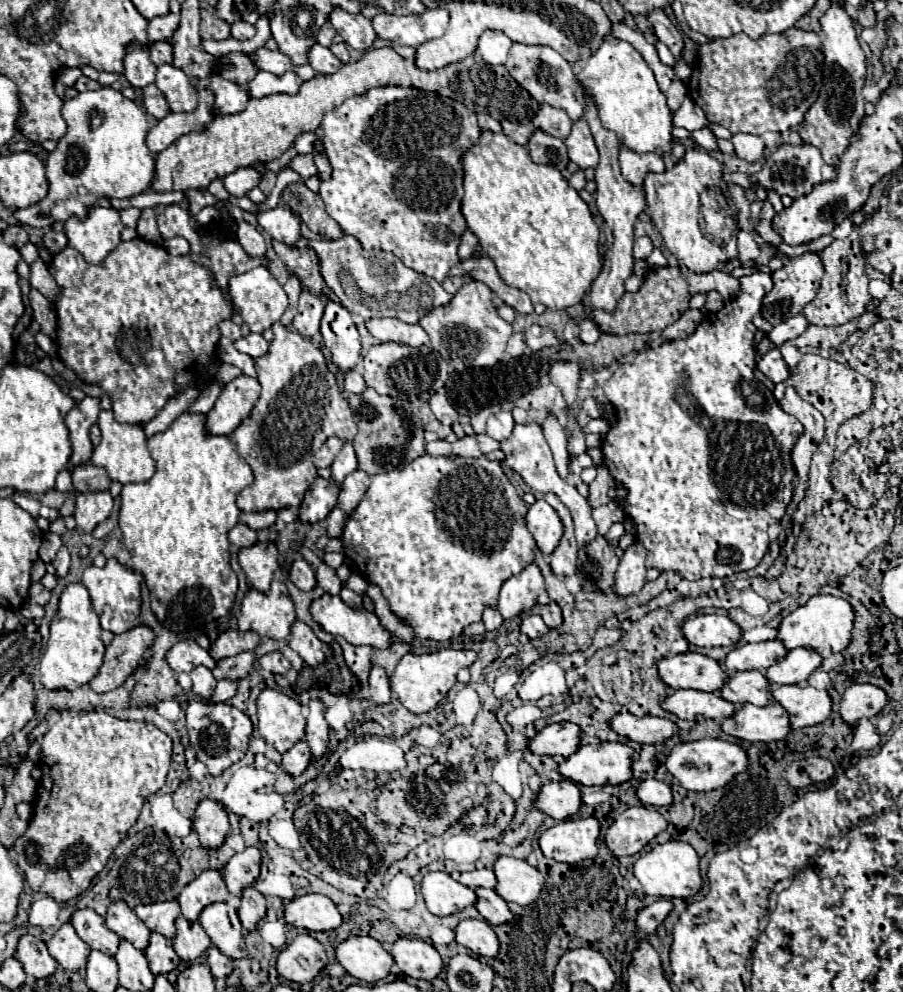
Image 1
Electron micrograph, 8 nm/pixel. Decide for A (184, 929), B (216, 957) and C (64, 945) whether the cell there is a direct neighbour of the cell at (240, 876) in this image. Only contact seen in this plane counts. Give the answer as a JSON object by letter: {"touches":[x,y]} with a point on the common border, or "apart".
{"A":"apart","B":"apart","C":"apart"}

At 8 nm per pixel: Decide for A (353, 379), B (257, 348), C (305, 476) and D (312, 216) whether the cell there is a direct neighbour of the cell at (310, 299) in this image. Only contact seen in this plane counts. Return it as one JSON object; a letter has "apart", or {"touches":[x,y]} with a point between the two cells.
{"A":"apart","B":"apart","C":{"touches":[299,332]},"D":"apart"}

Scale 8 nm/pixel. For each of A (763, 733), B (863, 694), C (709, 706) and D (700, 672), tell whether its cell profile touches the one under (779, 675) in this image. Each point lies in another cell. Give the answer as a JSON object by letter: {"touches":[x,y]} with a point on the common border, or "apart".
{"A":"apart","B":"apart","C":"apart","D":"apart"}

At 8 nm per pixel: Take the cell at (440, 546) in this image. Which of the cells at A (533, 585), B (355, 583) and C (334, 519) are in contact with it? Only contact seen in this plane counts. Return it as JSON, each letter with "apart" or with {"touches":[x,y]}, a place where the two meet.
{"A":{"touches":[509,578]},"B":{"touches":[361,576]},"C":{"touches":[344,526]}}

